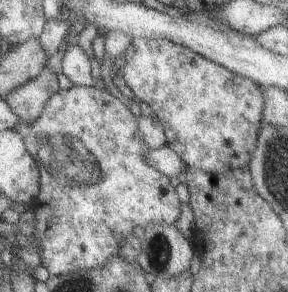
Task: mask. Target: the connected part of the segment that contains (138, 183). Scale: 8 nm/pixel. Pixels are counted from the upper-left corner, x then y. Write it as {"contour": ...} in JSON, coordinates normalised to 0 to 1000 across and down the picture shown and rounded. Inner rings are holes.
{"contour":[[[253,291],[236,308],[205,305],[149,363],[149,384],[142,384],[135,404],[97,432],[83,462],[83,503],[94,521],[122,541],[132,555],[139,589],[139,637],[135,664],[122,671],[122,685],[111,688],[101,705],[115,716],[122,733],[122,795],[108,808],[111,822],[128,829],[128,856],[135,877],[142,877],[142,908],[170,928],[174,945],[205,945],[205,938],[233,938],[233,932],[253,932],[278,918],[295,925],[316,925],[319,918],[351,918],[372,904],[372,890],[385,877],[413,877],[413,836],[427,829],[434,808],[472,805],[490,795],[493,777],[510,767],[559,767],[559,774],[601,774],[622,740],[628,740],[628,688],[615,671],[611,644],[597,637],[590,610],[545,589],[524,562],[510,562],[503,548],[503,527],[524,521],[524,507],[510,493],[497,493],[490,466],[476,459],[476,418],[483,418],[476,397],[469,397],[441,363],[420,349],[420,342],[392,329],[372,305],[347,305],[316,295],[274,295]]]}

